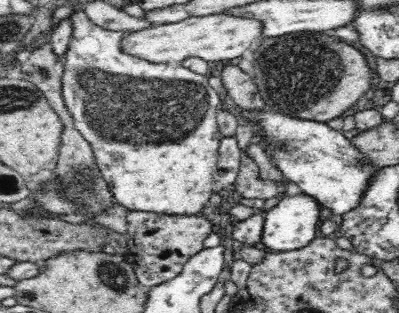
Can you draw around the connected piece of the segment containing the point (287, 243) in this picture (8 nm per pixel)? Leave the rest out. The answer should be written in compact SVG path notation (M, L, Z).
M304 193L282 198L273 208L264 211L263 230L260 241L265 251L272 253L285 252L306 247L316 237L316 223L318 223L318 203Z

